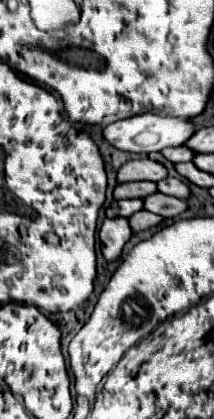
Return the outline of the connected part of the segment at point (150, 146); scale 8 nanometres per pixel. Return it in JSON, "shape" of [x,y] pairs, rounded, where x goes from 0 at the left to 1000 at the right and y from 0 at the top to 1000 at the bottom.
{"shape":[[[654,270],[617,274],[598,284],[533,289],[477,308],[486,332],[533,346],[561,360],[607,360],[607,365],[710,365],[710,360],[757,360],[776,351],[832,351],[850,346],[888,322],[907,317],[907,298],[879,284],[832,284],[832,279],[757,279],[738,270]]]}

